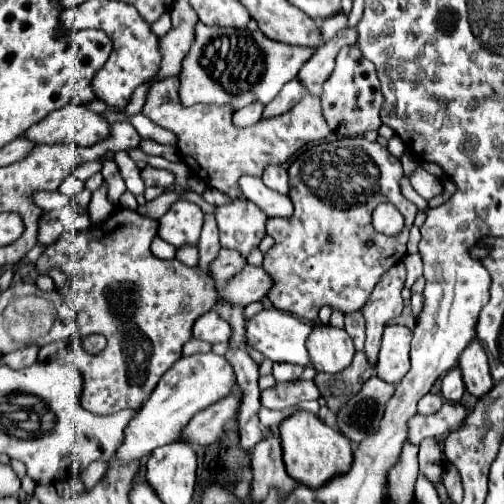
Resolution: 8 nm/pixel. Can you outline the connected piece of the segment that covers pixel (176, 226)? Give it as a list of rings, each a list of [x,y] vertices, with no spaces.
[[[177,199],[169,207],[169,211],[159,219],[159,237],[171,243],[173,247],[197,243],[201,225],[203,225],[201,207],[187,199]]]

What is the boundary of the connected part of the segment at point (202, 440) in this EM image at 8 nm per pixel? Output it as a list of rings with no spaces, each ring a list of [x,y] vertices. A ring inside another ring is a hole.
[[[237,389],[237,397],[227,395],[225,399],[217,401],[217,405],[213,403],[207,409],[199,411],[181,431],[181,441],[193,447],[215,443],[223,433],[223,425],[237,415],[239,401],[241,401],[241,391]]]

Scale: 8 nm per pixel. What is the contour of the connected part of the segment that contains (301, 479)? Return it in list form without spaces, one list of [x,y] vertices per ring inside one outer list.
[[[295,411],[279,425],[279,433],[285,449],[287,473],[301,485],[319,489],[333,477],[347,473],[347,469],[353,463],[351,441],[345,439],[337,429],[321,423],[319,417],[309,411]]]

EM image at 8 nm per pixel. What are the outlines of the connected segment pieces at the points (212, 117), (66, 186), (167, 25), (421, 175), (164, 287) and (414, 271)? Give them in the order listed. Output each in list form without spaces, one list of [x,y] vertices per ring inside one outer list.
[[[171,77],[169,81],[157,81],[157,85],[149,89],[149,97],[143,105],[143,115],[159,127],[173,131],[179,137],[177,147],[181,159],[193,171],[193,175],[231,199],[241,197],[241,187],[237,183],[241,175],[259,177],[265,165],[283,165],[301,145],[325,139],[329,135],[329,127],[321,111],[321,101],[317,97],[305,95],[293,109],[289,109],[289,113],[241,129],[233,127],[231,109],[217,105],[183,107],[177,101],[177,77]]]
[[[72,174],[63,181],[60,185],[59,191],[64,191],[71,196],[74,196],[83,191],[84,186],[85,183]]]
[[[163,13],[163,15],[151,25],[151,31],[153,31],[157,37],[163,37],[169,29],[171,29],[171,15],[169,15],[169,13]]]
[[[417,167],[409,179],[413,189],[427,201],[442,192],[442,182],[431,173],[427,173],[423,167]]]
[[[119,207],[101,225],[63,233],[35,263],[39,275],[47,275],[51,269],[61,269],[69,277],[71,285],[67,291],[67,303],[75,311],[77,323],[85,323],[85,329],[93,329],[93,333],[101,333],[107,339],[107,347],[99,355],[89,355],[83,349],[75,351],[77,369],[83,373],[81,405],[93,415],[110,415],[125,407],[141,409],[145,397],[153,391],[153,385],[157,385],[161,375],[181,357],[181,347],[191,339],[195,319],[211,311],[217,303],[217,287],[201,267],[187,267],[177,259],[165,261],[151,253],[149,245],[155,235],[155,219]]]
[[[415,253],[415,255],[407,255],[403,259],[405,267],[407,267],[407,281],[405,281],[405,287],[411,289],[411,285],[421,277],[423,273],[423,261],[421,261],[421,255]]]

